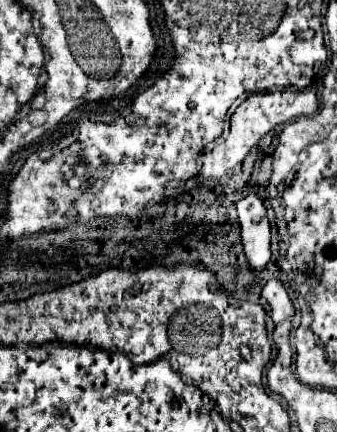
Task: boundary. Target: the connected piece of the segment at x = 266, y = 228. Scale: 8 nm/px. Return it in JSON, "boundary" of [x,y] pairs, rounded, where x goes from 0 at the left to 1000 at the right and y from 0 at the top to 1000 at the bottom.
{"boundary":[[[736,451],[700,470],[706,516],[718,530],[718,567],[742,623],[777,627],[801,604],[801,516],[789,484],[760,451]]]}

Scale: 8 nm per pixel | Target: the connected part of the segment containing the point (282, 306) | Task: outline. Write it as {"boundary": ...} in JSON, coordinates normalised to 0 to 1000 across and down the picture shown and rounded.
{"boundary":[[[801,646],[777,669],[777,688],[795,697],[795,706],[807,715],[813,748],[831,748],[831,743],[861,738],[872,729],[872,706],[866,706],[866,697],[831,650]]]}

